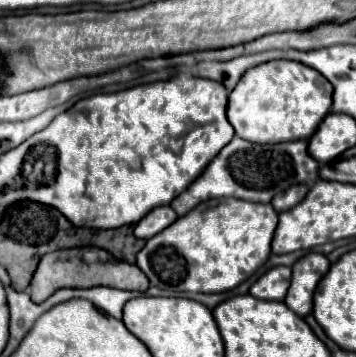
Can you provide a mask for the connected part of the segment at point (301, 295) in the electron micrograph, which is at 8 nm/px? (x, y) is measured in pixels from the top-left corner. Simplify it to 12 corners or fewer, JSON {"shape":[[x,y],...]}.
{"shape":[[306,254],[292,266],[286,306],[312,312],[314,288],[330,268],[328,258]]}

